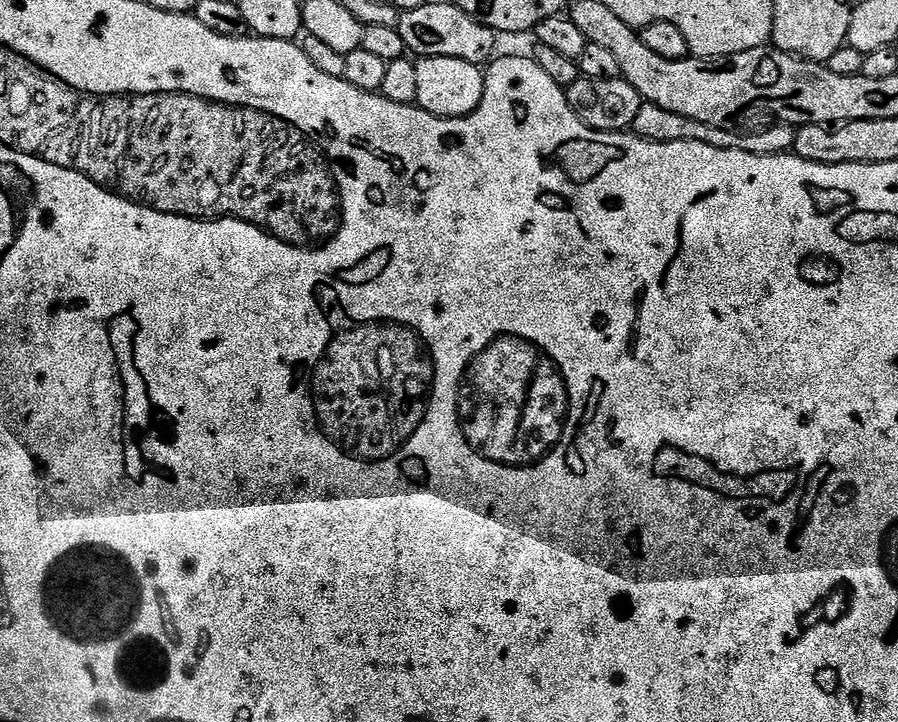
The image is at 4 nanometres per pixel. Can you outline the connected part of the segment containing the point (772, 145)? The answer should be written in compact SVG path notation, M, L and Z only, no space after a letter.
M644 103L638 110L638 116L634 118L631 131L644 140L654 142L682 142L683 140L693 140L694 142L706 142L706 146L718 146L726 150L746 150L746 154L762 154L763 156L779 156L787 153L791 149L796 128L791 124L783 122L773 123L773 128L764 128L761 132L748 132L745 136L739 136L728 128L715 128L706 126L702 122L694 122L690 118L682 118L682 114L673 114L671 110L662 110L662 106L654 106Z

